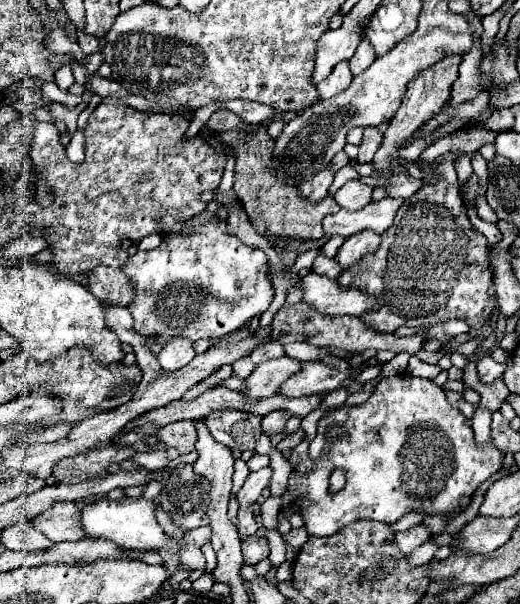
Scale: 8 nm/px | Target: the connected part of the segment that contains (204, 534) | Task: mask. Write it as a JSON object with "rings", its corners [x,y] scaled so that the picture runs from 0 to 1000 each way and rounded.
{"rings":[[[388,871],[388,874],[365,877],[365,881],[346,894],[346,901],[354,904],[354,901],[362,901],[362,897],[377,897],[381,904],[388,904],[388,901],[396,901],[400,894],[404,894],[404,874],[400,874],[400,871]]]}

